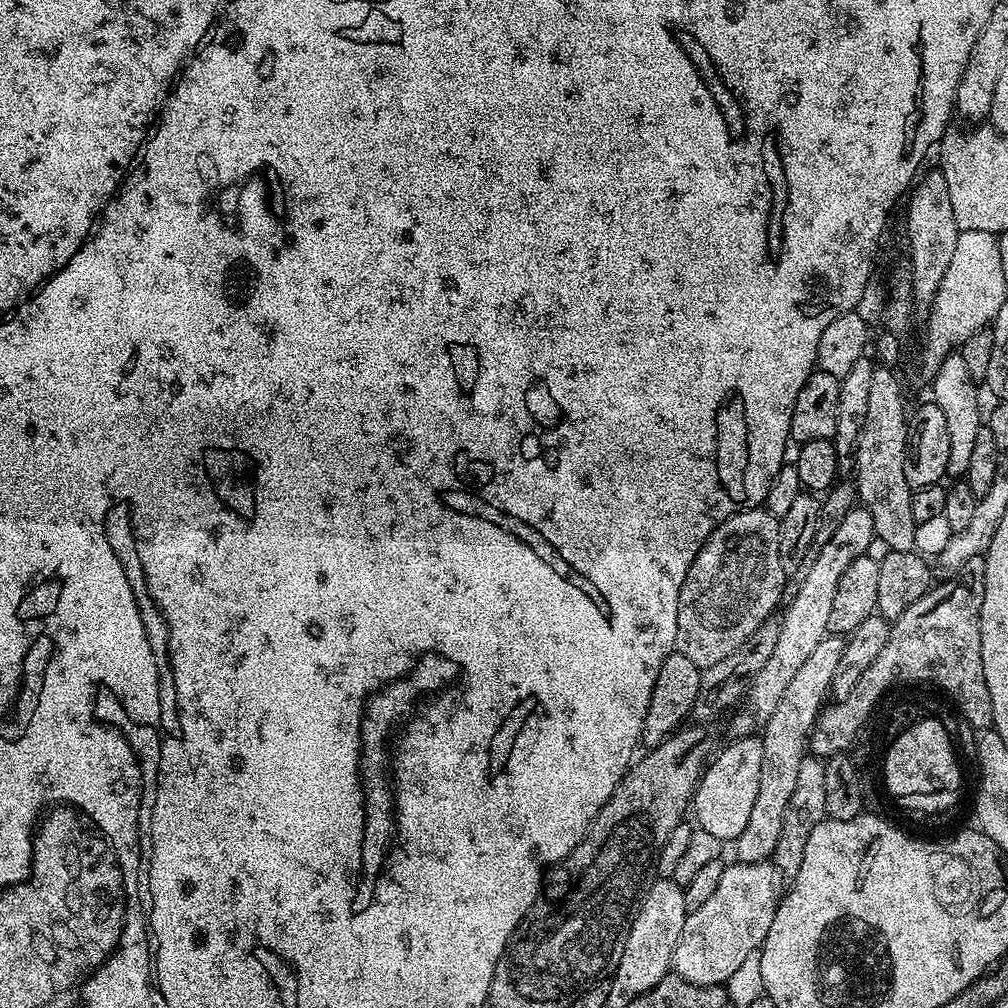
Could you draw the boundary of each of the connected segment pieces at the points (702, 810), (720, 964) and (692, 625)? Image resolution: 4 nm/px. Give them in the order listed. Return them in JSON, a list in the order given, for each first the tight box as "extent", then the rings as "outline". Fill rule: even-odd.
[{"extent":[694,735,762,842],"outline":[[[755,735],[741,736],[717,751],[705,767],[700,785],[694,793],[695,823],[721,842],[735,842],[738,834],[746,830],[750,809],[758,795],[758,774],[762,774],[762,739]]]},{"extent":[672,862,778,985],"outline":[[[732,862],[724,867],[722,879],[719,880],[718,887],[714,889],[713,896],[705,904],[691,909],[688,913],[686,922],[682,926],[682,934],[674,946],[672,972],[691,984],[727,985],[730,974],[734,974],[739,964],[763,945],[766,934],[770,930],[770,922],[774,922],[778,903],[775,880],[778,880],[778,873],[768,862],[762,864]]]},{"extent":[675,507,786,669],"outline":[[[763,507],[745,508],[726,518],[706,538],[698,550],[690,570],[686,570],[686,582],[678,594],[678,630],[675,651],[686,654],[694,666],[706,669],[726,658],[735,648],[740,648],[754,630],[773,619],[776,607],[781,607],[786,573],[780,557],[780,521]]]}]

